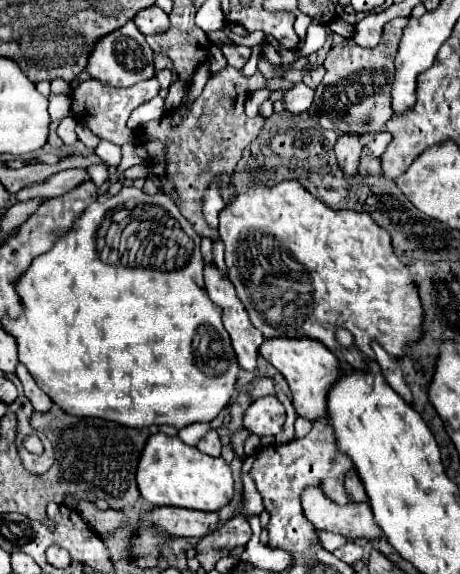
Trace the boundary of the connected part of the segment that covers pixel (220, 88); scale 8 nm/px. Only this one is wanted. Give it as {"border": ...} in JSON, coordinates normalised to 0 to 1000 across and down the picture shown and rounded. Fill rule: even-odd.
{"border":[[[489,117],[450,141],[441,166],[428,172],[428,179],[415,183],[407,204],[389,221],[367,221],[372,200],[359,200],[350,207],[324,211],[315,218],[315,228],[307,232],[311,256],[324,263],[328,277],[363,274],[363,301],[367,312],[380,319],[389,343],[380,354],[389,357],[393,371],[402,375],[402,382],[411,382],[433,409],[454,413],[463,423],[476,416],[476,409],[472,399],[459,399],[441,382],[441,336],[463,319],[463,312],[476,308],[480,343],[489,357],[502,354],[502,347],[511,343],[511,336],[498,333],[502,301],[528,260],[563,235],[576,211],[565,200],[539,204],[528,197],[541,159],[554,159],[563,152],[576,152],[576,138],[563,124],[550,134],[533,134],[520,120]],[[354,253],[363,253],[363,270],[354,267]]]}

